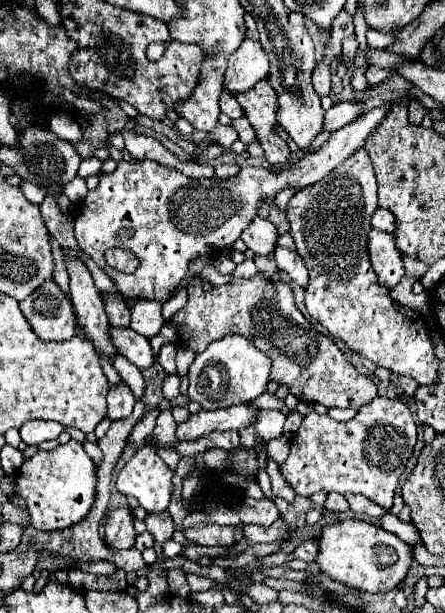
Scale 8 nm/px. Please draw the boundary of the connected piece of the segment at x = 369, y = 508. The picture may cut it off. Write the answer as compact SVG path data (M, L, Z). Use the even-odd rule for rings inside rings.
M348 493L348 495L344 495L344 497L346 497L348 505L350 505L350 511L356 513L356 515L370 515L370 517L376 517L376 519L378 519L380 515L388 513L386 509L382 509L380 505L372 503L370 499L366 499L366 497L362 497L362 495Z

